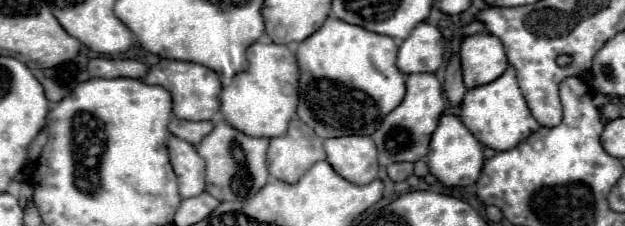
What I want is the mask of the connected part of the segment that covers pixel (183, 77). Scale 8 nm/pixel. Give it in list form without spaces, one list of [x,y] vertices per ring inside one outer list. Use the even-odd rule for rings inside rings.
[[[160,60],[156,66],[152,66],[148,70],[148,74],[144,76],[146,84],[154,84],[154,86],[162,86],[172,94],[174,100],[174,116],[180,120],[192,120],[192,122],[200,122],[200,120],[212,120],[212,116],[218,112],[220,104],[218,104],[218,94],[220,94],[220,76],[200,64],[194,62],[176,62],[176,60]]]

